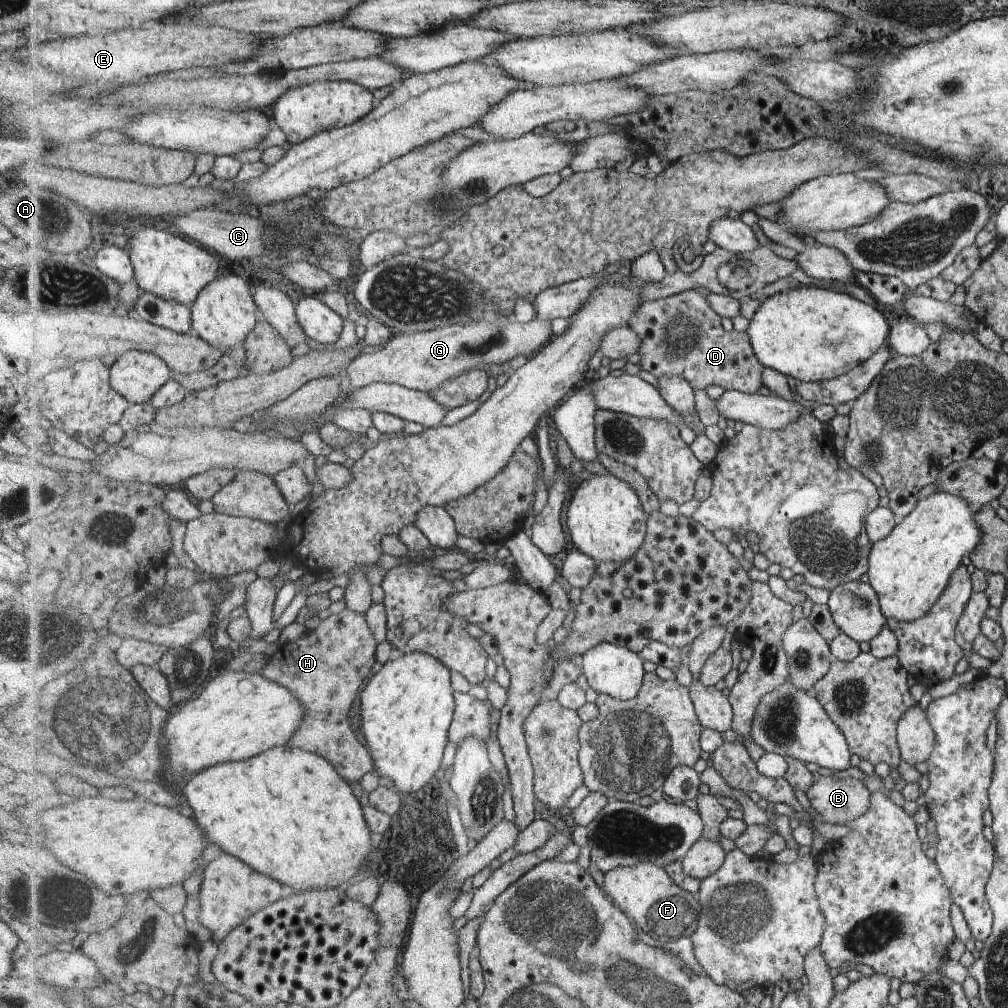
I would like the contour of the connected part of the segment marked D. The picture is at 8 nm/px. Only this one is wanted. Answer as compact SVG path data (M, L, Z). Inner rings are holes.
M691 289L672 297L648 301L639 308L637 316L631 320L630 327L641 336L643 344L639 355L640 367L655 377L681 375L692 382L694 389L703 390L709 386L720 386L725 391L737 390L747 394L755 394L763 386L764 364L755 354L750 336L747 332L726 331L721 324L721 316L713 310L708 298L697 290Z

